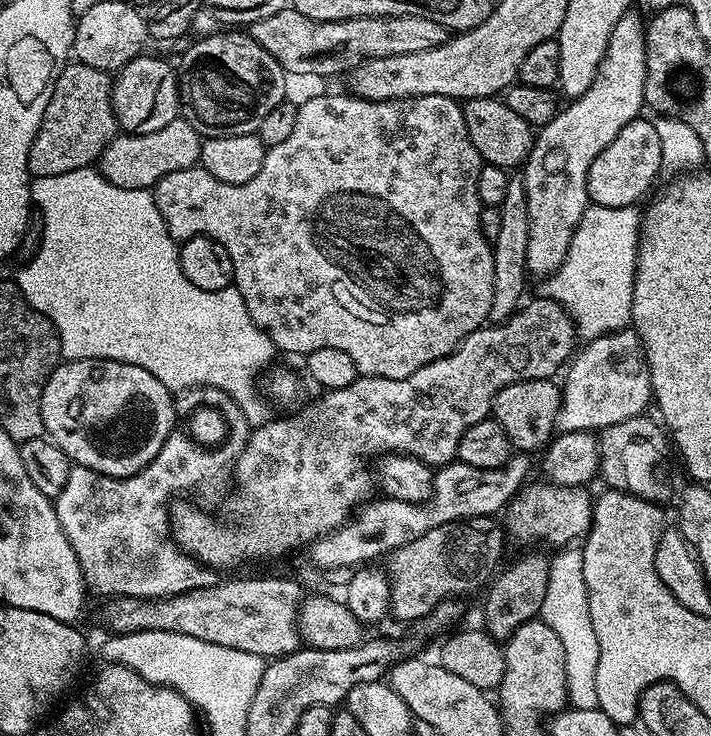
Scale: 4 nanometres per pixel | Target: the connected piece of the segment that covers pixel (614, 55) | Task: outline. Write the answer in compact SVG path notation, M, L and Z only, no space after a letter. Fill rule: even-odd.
M629 10L618 18L618 26L614 26L610 42L606 42L606 52L602 54L594 82L590 82L590 90L575 97L569 108L561 107L555 118L535 133L530 154L522 165L526 210L530 214L526 266L533 277L551 276L566 258L576 227L590 206L587 174L594 158L618 137L618 132L628 122L639 117L640 108L645 107L646 20L637 12Z

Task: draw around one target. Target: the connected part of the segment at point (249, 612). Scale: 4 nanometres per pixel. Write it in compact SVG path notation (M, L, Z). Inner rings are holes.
M252 576L249 580L226 580L217 582L208 588L199 588L192 590L186 594L178 594L171 596L165 600L139 600L133 596L117 596L109 599L108 604L104 608L104 620L108 623L108 632L112 634L119 634L122 632L141 632L142 630L170 630L174 634L190 634L190 638L202 638L202 642L214 642L214 646L230 646L230 650L246 650L250 654L258 654L265 658L275 658L278 656L288 656L291 652L295 652L297 648L301 647L302 641L300 639L300 625L298 623L300 618L300 605L305 599L306 592L300 589L300 584L296 580L283 580L280 576Z

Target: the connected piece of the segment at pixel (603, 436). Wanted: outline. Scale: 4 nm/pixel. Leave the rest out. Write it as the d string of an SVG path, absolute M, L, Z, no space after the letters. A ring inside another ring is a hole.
M649 415L628 418L626 422L614 423L601 429L599 442L600 476L613 491L626 491L652 503L664 504L670 496L670 488L660 474L662 464L672 446L667 431L661 423ZM654 420L654 421L653 421Z

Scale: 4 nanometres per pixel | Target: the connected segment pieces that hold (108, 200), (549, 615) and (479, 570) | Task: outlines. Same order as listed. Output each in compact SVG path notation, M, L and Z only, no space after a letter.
M92 166L70 170L66 174L35 177L30 187L32 204L35 211L36 208L40 211L40 249L33 254L29 264L21 266L20 273L14 276L14 282L29 306L41 312L55 326L60 339L60 355L64 360L113 360L142 366L142 370L150 370L150 374L154 374L154 378L158 378L158 382L162 382L162 386L173 393L179 394L185 388L217 388L232 398L249 418L255 418L263 410L263 402L256 397L256 384L258 388L258 377L275 361L272 359L278 356L276 345L250 318L246 302L242 302L242 294L235 286L217 292L198 290L198 286L194 286L186 278L186 274L182 274L178 242L166 230L166 222L162 222L156 197L149 189L126 190L122 186L114 186Z
M565 546L555 553L549 559L550 566L550 582L546 582L546 599L542 601L542 610L539 619L546 622L546 626L550 626L550 630L554 630L554 634L558 634L558 639L562 641L562 650L566 650L566 682L568 683L568 704L578 710L594 710L598 708L598 690L594 690L594 682L598 679L598 638L594 634L594 622L590 622L590 602L588 601L588 591L586 590L586 570L584 569L584 549L580 546Z
M475 516L434 526L426 530L422 538L414 538L414 542L406 542L391 553L386 560L391 615L400 620L420 622L443 600L461 598L467 592L483 589L493 579L504 552L506 532L498 521L490 516Z

